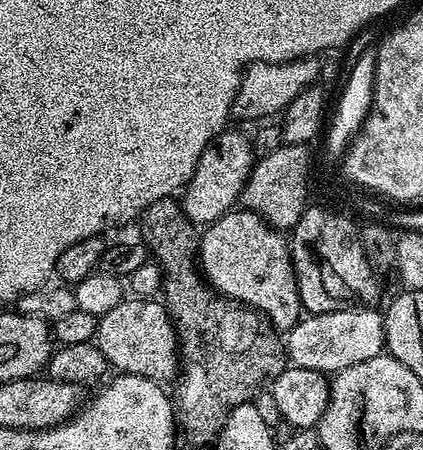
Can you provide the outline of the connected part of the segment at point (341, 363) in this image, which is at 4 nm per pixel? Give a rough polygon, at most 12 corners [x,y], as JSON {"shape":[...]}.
{"shape":[[342,307],[287,333],[296,368],[332,375],[382,356],[385,318]]}

